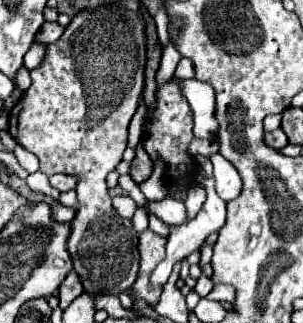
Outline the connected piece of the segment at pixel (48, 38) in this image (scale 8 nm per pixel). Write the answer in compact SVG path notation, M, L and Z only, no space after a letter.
M44 22L38 34L35 36L35 41L41 44L51 44L56 42L63 34L64 28L57 22Z

